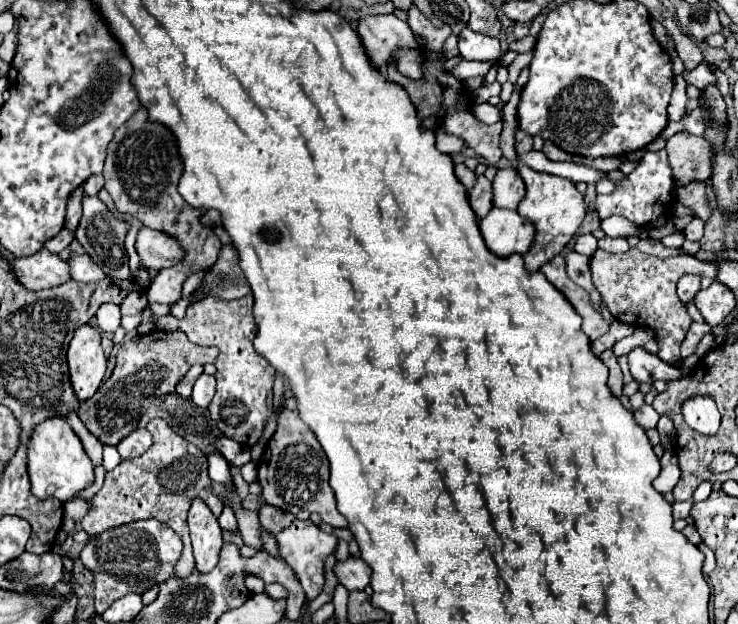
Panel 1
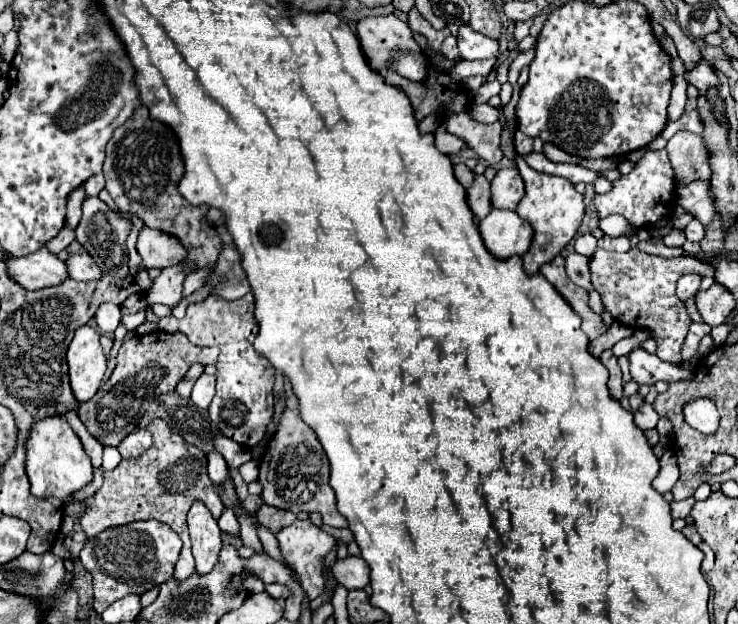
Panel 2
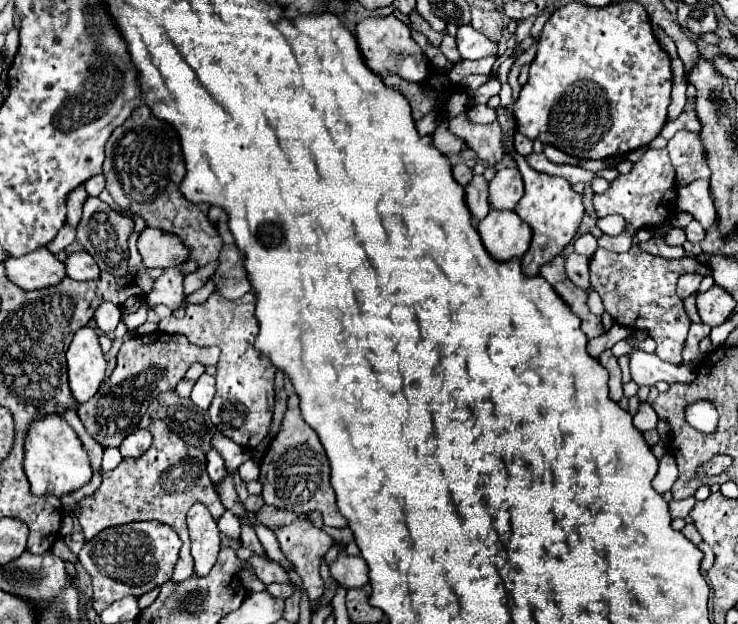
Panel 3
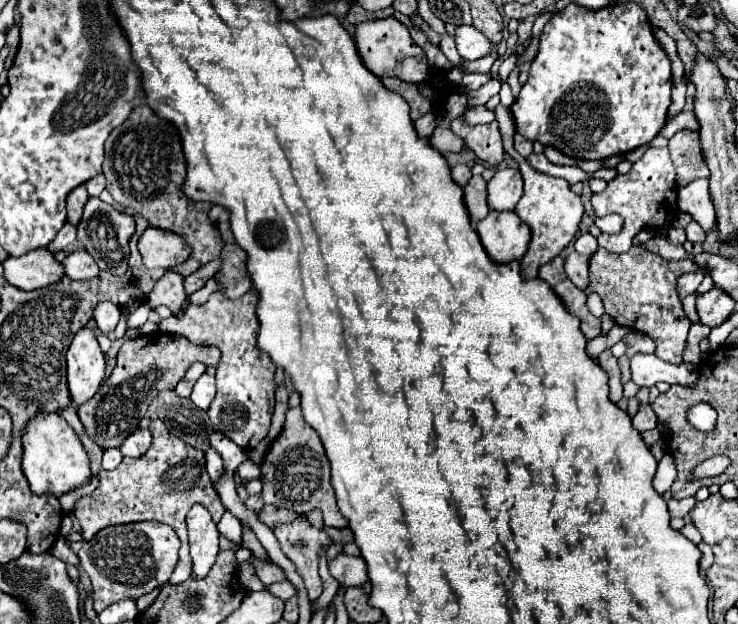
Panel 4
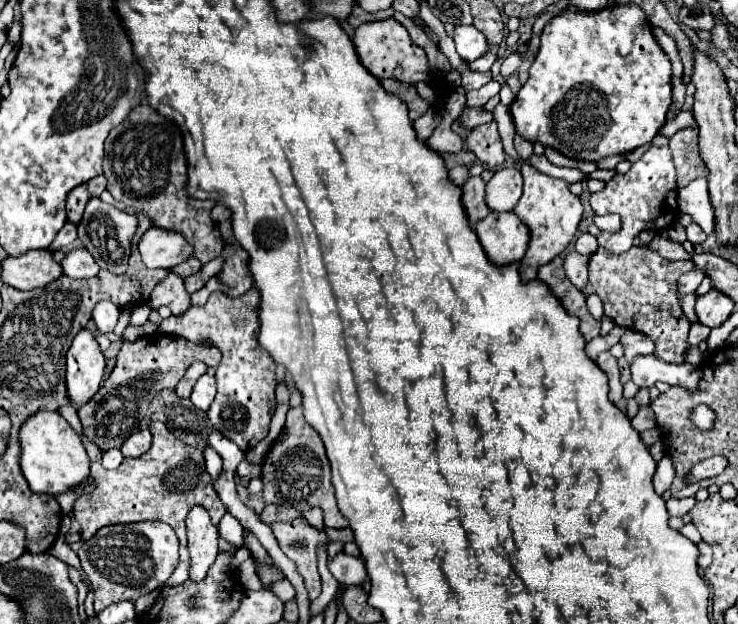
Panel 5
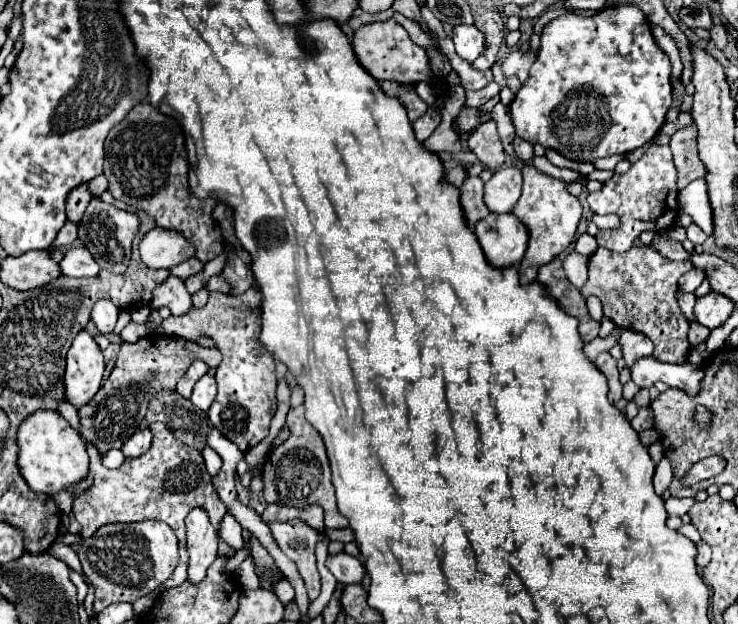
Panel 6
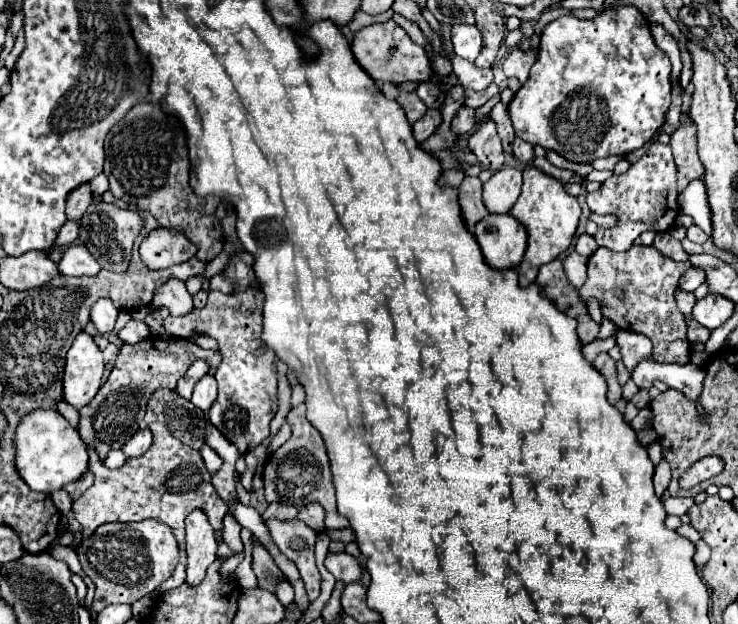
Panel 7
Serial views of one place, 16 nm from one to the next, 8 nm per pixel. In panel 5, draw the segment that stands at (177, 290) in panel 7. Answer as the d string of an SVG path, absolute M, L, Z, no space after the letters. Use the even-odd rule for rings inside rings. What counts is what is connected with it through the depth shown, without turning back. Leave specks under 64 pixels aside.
M168 274L152 292L150 298L150 308L160 308L160 306L168 306L172 310L172 314L180 316L184 314L192 302L190 302L190 294L186 292L186 288L182 286L182 278L176 274Z

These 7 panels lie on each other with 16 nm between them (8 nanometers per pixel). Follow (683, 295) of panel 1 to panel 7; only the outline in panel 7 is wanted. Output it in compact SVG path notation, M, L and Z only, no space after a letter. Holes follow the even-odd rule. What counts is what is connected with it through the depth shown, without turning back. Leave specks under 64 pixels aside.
M692 266L692 268L690 268L690 270L680 278L680 288L686 290L686 292L694 292L700 284L704 284L704 280L706 280L704 270Z

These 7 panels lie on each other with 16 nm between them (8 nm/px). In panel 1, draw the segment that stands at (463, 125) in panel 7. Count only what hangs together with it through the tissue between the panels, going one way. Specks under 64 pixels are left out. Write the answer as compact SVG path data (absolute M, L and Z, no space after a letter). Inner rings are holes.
M474 104L472 114L476 114L478 120L486 122L486 124L500 122L500 110L496 106L490 106L490 104Z

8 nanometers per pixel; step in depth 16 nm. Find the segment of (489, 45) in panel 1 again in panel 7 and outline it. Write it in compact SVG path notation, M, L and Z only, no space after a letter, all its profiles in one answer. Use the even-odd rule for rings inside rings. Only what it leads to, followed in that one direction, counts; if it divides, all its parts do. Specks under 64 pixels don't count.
M454 24L452 26L452 46L454 54L466 60L476 60L478 52L482 50L482 36L476 26L466 26L466 24Z

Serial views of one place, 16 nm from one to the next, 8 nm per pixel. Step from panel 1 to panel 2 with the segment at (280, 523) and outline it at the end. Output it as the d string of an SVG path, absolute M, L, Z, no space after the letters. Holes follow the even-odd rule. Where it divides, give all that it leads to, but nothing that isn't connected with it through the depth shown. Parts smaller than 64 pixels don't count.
M266 504L258 510L256 516L258 516L258 522L272 532L278 532L278 528L284 528L284 526L292 524L292 520L296 520L296 514L292 514L288 510L274 508L274 506L266 506Z

